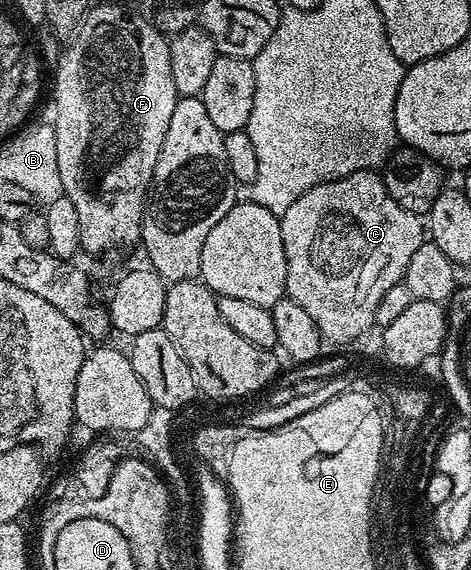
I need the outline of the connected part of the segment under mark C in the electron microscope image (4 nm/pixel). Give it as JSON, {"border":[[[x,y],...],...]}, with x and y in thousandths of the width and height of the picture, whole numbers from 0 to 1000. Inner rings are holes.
{"border":[[[796,298],[752,302],[722,316],[701,316],[688,323],[665,326],[665,333],[639,340],[639,347],[631,347],[622,354],[622,361],[614,361],[614,368],[601,372],[592,395],[597,396],[597,418],[605,425],[605,453],[609,454],[607,518],[622,530],[631,530],[631,537],[639,537],[665,558],[665,565],[673,565],[673,579],[682,579],[688,598],[703,602],[705,596],[711,604],[728,604],[735,596],[754,596],[779,574],[786,577],[794,570],[800,535],[809,530],[809,521],[832,502],[849,498],[860,481],[860,467],[868,467],[879,442],[885,440],[885,432],[894,432],[902,425],[900,388],[892,381],[879,379],[868,368],[843,361],[843,354],[834,354],[834,347],[826,347],[826,333],[817,333],[811,307]]]}

